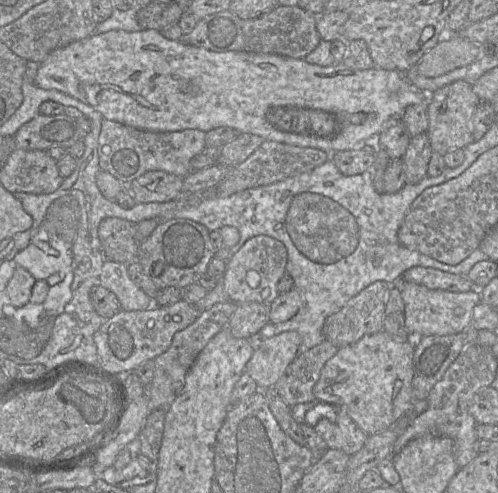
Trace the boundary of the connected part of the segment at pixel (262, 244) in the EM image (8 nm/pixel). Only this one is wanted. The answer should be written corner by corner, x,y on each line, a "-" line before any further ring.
259,235
246,243
226,262
222,276
229,299
236,303
256,302
270,305
279,295
278,283
286,273
288,252
280,241

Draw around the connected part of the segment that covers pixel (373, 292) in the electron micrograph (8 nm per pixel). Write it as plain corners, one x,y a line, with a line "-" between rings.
376,281
354,296
324,323
327,341
338,348
353,344
368,334
384,328
386,298
391,285

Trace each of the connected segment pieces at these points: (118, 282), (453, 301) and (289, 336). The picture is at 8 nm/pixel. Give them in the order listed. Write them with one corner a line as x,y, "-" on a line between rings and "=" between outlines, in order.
105,261
99,284
115,294
121,310
142,311
154,305
154,301
131,280
125,264
=
400,281
398,285
405,304
405,326
408,333
415,338
457,334
471,328
473,309
482,301
479,289
455,293
429,289
410,282
=
286,331
267,338
246,364
247,373
260,390
273,387
298,356
301,336

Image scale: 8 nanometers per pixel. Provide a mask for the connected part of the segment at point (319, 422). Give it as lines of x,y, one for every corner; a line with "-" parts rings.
315,399
292,406
291,414
300,425
313,427
328,448
339,449
349,456
357,453
369,437
349,417
345,407

